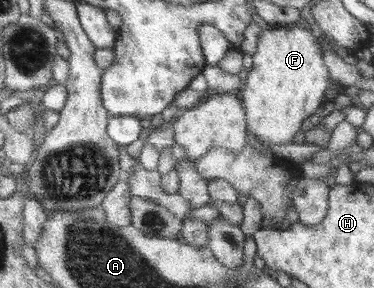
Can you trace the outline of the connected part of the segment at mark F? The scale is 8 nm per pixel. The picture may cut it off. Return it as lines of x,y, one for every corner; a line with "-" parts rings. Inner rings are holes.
284,25
279,29
264,29
257,40
252,57
252,67
248,71
244,84
240,87
241,104
245,111
246,131
256,137
264,146
290,143
300,131
302,122
322,105
323,95
329,87
329,74
322,63
320,49
324,45
308,31
294,25

